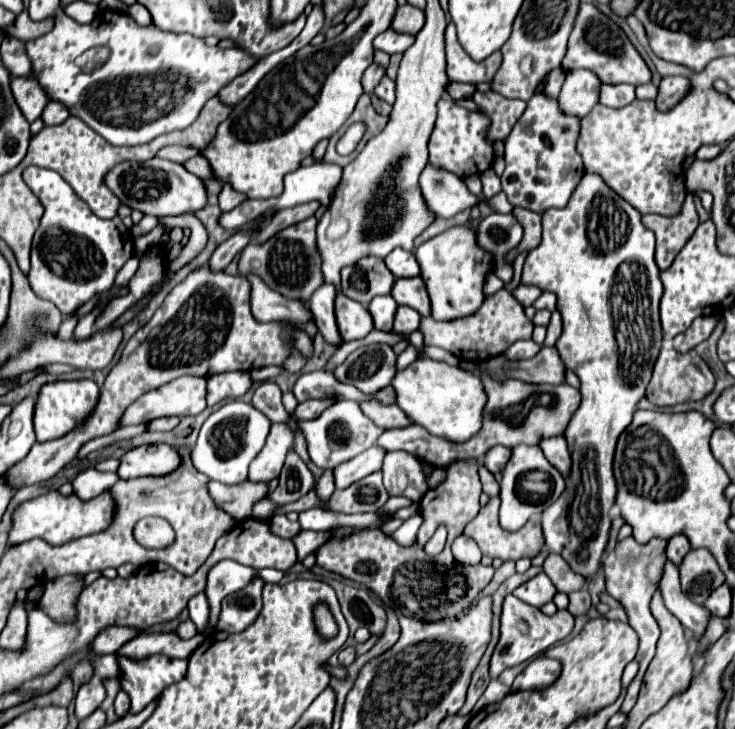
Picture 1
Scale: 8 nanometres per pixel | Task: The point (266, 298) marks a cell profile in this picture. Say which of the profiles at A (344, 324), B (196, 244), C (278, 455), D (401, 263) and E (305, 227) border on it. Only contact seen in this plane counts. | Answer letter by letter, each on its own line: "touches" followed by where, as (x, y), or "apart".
A: apart
B: apart
C: apart
D: apart
E: touches (276, 291)

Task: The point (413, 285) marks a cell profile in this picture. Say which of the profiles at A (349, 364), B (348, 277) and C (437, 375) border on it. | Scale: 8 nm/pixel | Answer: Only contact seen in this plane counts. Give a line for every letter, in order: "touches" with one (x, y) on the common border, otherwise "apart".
A: apart
B: touches (393, 286)
C: apart

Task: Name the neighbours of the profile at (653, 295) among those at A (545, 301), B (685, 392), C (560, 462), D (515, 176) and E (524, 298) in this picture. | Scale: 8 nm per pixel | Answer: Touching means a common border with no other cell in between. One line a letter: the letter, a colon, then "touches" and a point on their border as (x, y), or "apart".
A: touches (555, 295)
B: touches (652, 368)
C: touches (571, 457)
D: touches (569, 198)
E: touches (533, 284)

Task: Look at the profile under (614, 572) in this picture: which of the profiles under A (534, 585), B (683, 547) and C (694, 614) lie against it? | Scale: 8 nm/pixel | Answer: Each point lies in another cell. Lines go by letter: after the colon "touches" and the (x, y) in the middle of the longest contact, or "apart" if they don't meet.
A: apart
B: touches (665, 552)
C: touches (662, 574)

